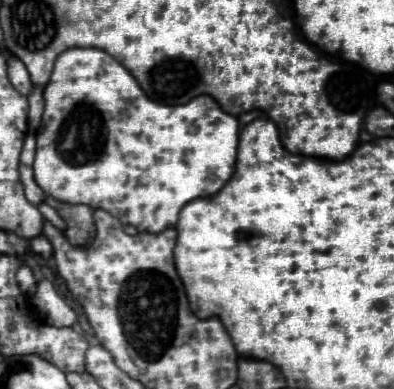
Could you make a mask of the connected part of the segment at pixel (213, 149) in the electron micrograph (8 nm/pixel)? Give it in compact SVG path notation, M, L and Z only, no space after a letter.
M69 48L63 54L57 56L55 68L51 74L51 80L43 92L45 98L45 114L41 120L41 128L37 132L37 156L33 162L35 170L35 182L43 188L47 196L57 198L59 202L69 202L69 204L87 204L93 210L101 208L119 218L123 224L133 224L139 232L161 232L165 228L173 228L177 224L177 216L181 208L195 200L195 198L207 198L217 194L233 176L235 172L235 162L237 162L237 144L239 144L239 120L227 112L221 110L215 98L201 94L193 98L187 104L181 106L167 106L151 100L137 80L131 76L129 70L125 70L113 56L109 56L105 50L99 48Z

